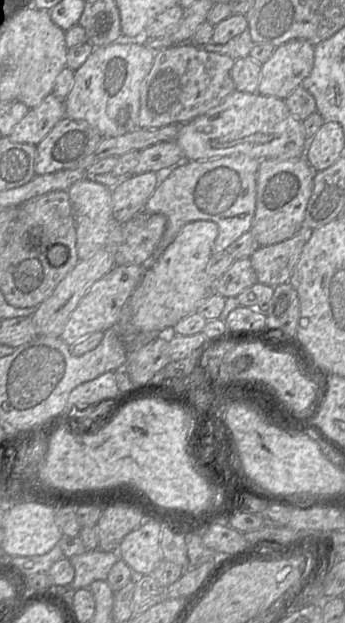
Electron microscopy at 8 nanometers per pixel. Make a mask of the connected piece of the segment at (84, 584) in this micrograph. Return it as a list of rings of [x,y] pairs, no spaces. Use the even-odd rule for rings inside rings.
[[[99,549],[87,551],[69,558],[75,570],[75,577],[70,585],[76,590],[89,588],[97,580],[106,581],[109,571],[120,559],[116,552],[104,552]]]

